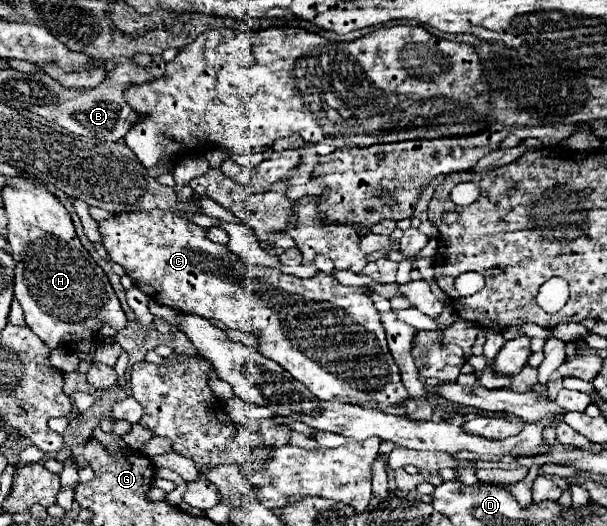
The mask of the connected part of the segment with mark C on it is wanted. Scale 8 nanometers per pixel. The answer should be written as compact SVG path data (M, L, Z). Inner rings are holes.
M162 209L140 211L140 213L116 213L114 217L110 217L106 221L100 221L98 225L100 225L100 235L102 235L102 245L110 253L110 259L114 263L120 263L128 271L128 277L134 281L134 285L140 287L152 301L156 301L160 305L166 305L166 307L170 307L178 313L192 313L192 315L200 315L200 317L206 317L206 319L218 319L226 327L240 329L244 333L254 333L258 337L260 355L264 355L264 357L276 361L280 367L284 367L296 381L304 383L318 399L322 399L322 401L342 401L342 403L354 403L354 405L360 405L360 407L378 407L380 409L380 407L404 403L404 399L408 397L404 385L400 383L398 367L396 367L396 363L394 363L394 359L388 351L386 333L384 333L384 327L380 323L380 313L374 307L374 301L370 299L370 293L366 293L362 287L346 287L332 273L322 273L322 271L318 271L314 277L300 279L296 275L286 275L278 269L270 269L270 267L244 267L244 263L240 263L240 259L236 259L236 255L232 255L232 251L228 251L226 245L212 243L206 237L206 229L194 225L192 221L176 217L170 211L162 211Z

